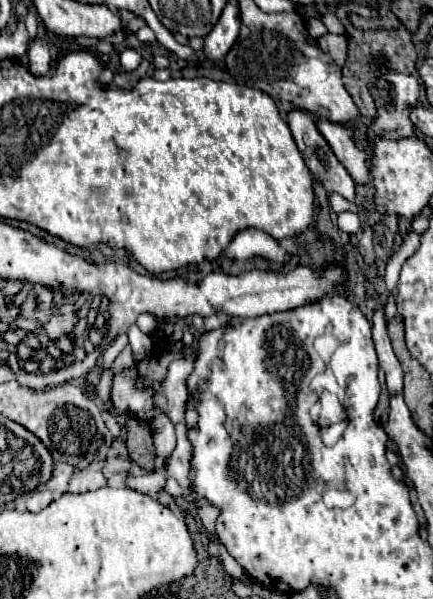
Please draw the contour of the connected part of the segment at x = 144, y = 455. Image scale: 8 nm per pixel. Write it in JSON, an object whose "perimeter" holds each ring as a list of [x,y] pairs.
{"perimeter":[[[131,415],[125,417],[125,429],[127,429],[127,447],[129,447],[129,457],[145,467],[153,469],[153,459],[155,459],[155,447],[151,439],[151,431],[147,421],[139,421]]]}

